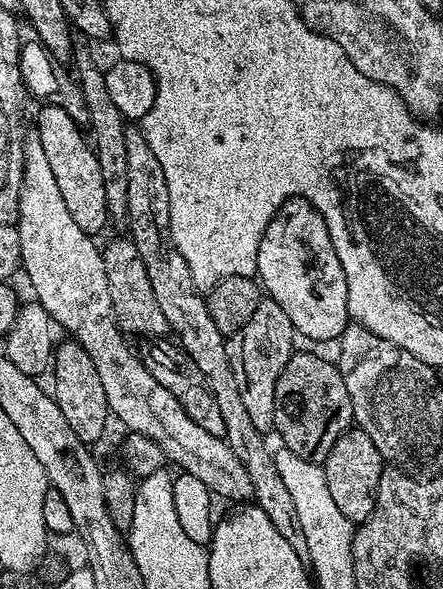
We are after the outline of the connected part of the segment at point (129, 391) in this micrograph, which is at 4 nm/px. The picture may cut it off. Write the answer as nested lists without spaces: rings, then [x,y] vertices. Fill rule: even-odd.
[[[35,132],[28,133],[23,139],[23,183],[19,197],[19,216],[17,219],[19,243],[21,244],[22,273],[27,273],[31,286],[35,289],[34,297],[43,305],[45,312],[55,321],[56,327],[68,330],[74,341],[81,343],[85,352],[89,352],[89,360],[93,360],[93,368],[97,368],[97,376],[101,376],[101,384],[105,388],[105,400],[108,411],[115,414],[128,427],[130,433],[149,436],[149,440],[157,440],[161,444],[161,452],[168,463],[171,462],[180,471],[189,476],[197,476],[205,488],[209,488],[212,495],[228,498],[231,504],[243,504],[252,497],[249,472],[237,460],[233,448],[229,448],[226,438],[218,438],[205,432],[197,420],[189,417],[189,412],[181,404],[165,384],[161,384],[149,372],[146,361],[131,351],[128,339],[120,330],[115,319],[113,300],[109,292],[109,276],[107,275],[107,260],[102,249],[95,247],[96,239],[90,234],[81,231],[73,214],[69,212],[65,199],[61,196],[60,185],[53,176],[52,166],[48,163],[44,149]]]

